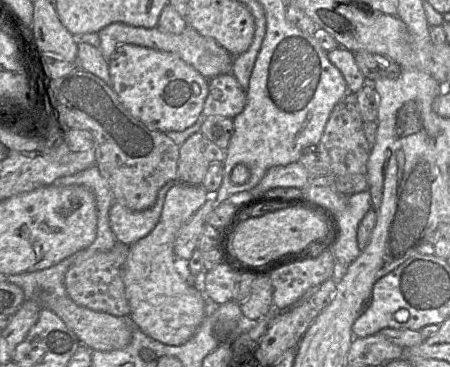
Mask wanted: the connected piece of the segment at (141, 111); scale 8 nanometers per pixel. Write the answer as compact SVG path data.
M124 44L111 56L108 69L110 86L124 108L149 130L183 131L202 113L209 80L174 54Z

